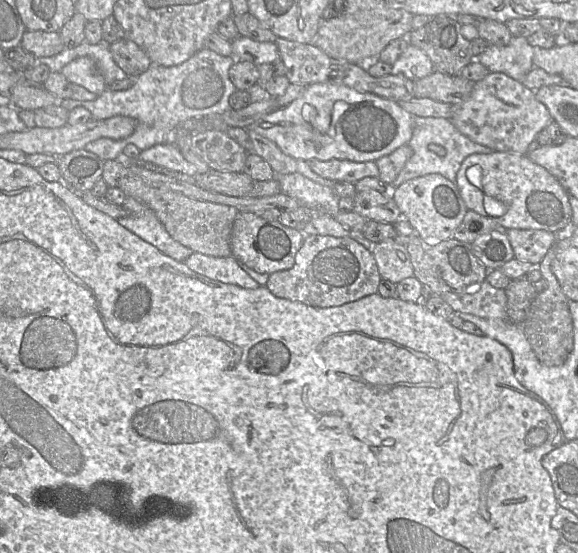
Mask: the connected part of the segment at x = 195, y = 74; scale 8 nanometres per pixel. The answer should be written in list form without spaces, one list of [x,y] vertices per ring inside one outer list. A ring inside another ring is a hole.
[[[206,47],[195,53],[185,62],[176,66],[152,64],[126,90],[107,89],[94,100],[60,100],[68,111],[84,107],[92,114],[91,120],[103,120],[114,116],[131,117],[136,121],[134,132],[125,139],[99,138],[88,143],[87,151],[93,152],[102,160],[122,159],[123,150],[128,144],[135,144],[141,153],[137,162],[152,163],[169,171],[194,177],[196,167],[188,162],[174,145],[176,127],[185,121],[200,121],[209,116],[220,116],[231,109],[229,98],[237,90],[229,78],[229,69],[235,63],[232,56],[222,56]]]

